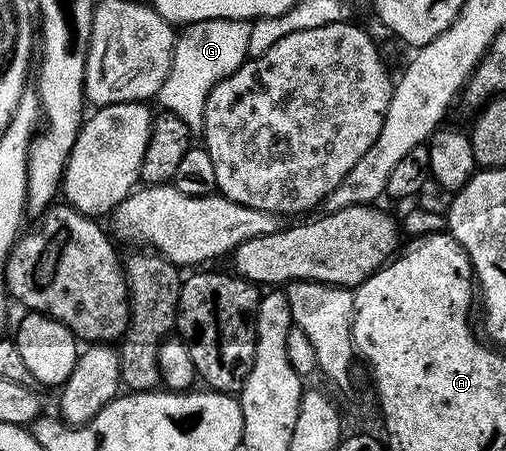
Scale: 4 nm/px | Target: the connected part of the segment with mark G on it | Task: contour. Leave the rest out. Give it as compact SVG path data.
M201 20L186 26L174 42L171 71L157 96L161 107L178 115L191 131L200 130L205 118L207 95L217 82L231 76L248 58L251 29L250 22L241 20Z

